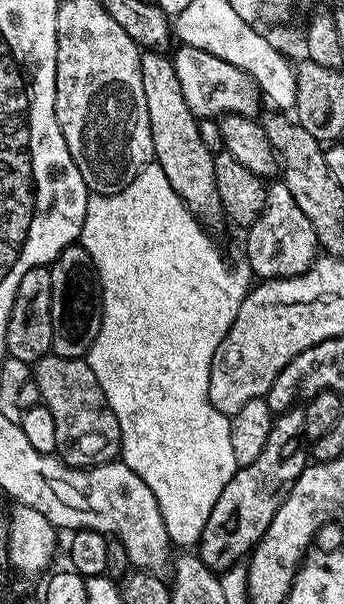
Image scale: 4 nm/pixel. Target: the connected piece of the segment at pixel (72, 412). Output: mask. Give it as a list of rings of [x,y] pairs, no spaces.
[[[53,353],[39,359],[32,367],[32,380],[40,389],[42,403],[52,413],[52,422],[56,424],[56,445],[54,451],[59,459],[70,467],[98,467],[101,463],[113,463],[122,450],[120,425],[96,381],[96,373],[87,365],[85,359],[69,359]]]

